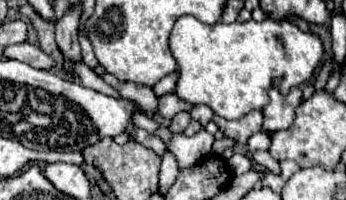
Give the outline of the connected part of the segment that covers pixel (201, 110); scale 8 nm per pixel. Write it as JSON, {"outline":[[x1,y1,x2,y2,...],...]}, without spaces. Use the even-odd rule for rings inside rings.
{"outline":[[195,104,195,106,191,108,191,118,193,118,193,120,199,120,201,126,207,126,207,122,209,122,213,116,215,116,215,114,213,114,213,110,211,110,209,106]]}

